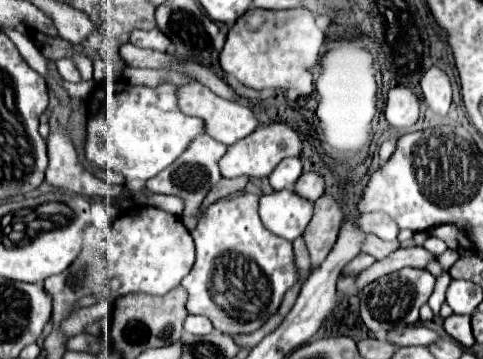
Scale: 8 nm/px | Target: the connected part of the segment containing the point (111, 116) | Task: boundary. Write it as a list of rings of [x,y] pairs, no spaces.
[[[120,80],[106,90],[104,102],[92,104],[88,112],[86,156],[98,168],[120,172],[126,178],[126,188],[134,194],[136,204],[146,204],[146,180],[174,162],[180,152],[186,150],[186,144],[202,132],[204,124],[200,118],[180,112],[174,84],[164,82],[156,88],[148,88]]]

